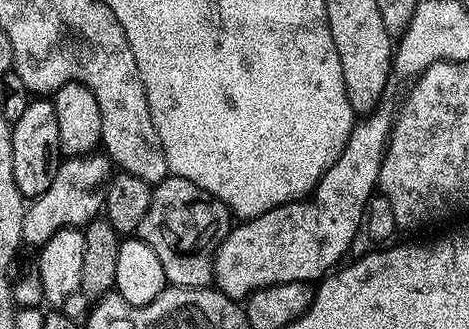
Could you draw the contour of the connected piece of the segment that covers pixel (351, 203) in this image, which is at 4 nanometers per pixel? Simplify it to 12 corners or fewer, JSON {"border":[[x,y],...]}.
{"border":[[393,111],[349,133],[309,197],[236,222],[214,286],[243,301],[344,262]]}

